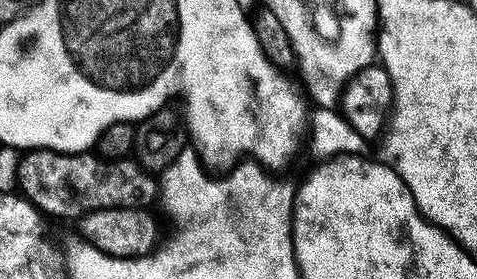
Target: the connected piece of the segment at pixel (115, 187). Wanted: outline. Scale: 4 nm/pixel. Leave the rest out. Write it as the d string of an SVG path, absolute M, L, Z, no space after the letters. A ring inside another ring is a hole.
M31 149L17 162L17 188L43 214L77 219L97 209L140 209L159 200L160 185L151 170L129 156L111 159L94 151L57 153Z

